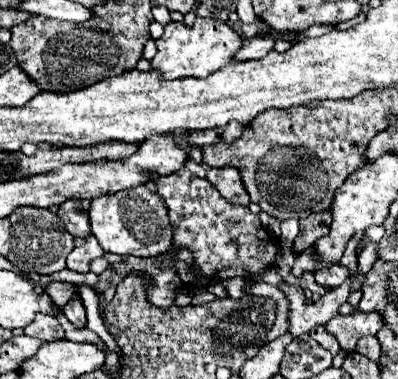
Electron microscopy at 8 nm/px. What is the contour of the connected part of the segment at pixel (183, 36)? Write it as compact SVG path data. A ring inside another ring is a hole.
M196 18L194 26L186 26L184 22L170 22L164 28L162 38L156 40L156 46L158 54L152 58L152 68L162 72L162 78L208 78L220 68L236 64L234 56L242 48L242 38L236 30L218 18Z

